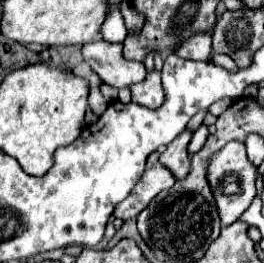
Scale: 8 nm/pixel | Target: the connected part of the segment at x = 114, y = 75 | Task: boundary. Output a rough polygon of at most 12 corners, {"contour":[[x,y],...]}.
{"contour":[[100,39],[80,53],[104,83],[144,79],[142,63],[124,59],[122,43]]}

